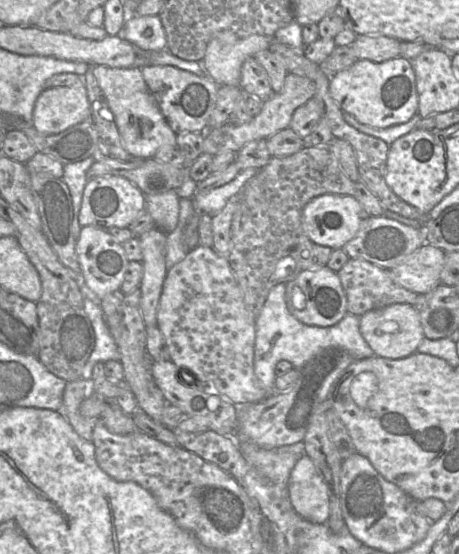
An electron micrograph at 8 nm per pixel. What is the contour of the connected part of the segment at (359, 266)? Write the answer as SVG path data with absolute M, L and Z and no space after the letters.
M350 258L337 272L347 298L348 314L362 314L392 304L409 304L415 306L419 294L411 292L397 284L391 277L391 270L378 267L366 260Z

